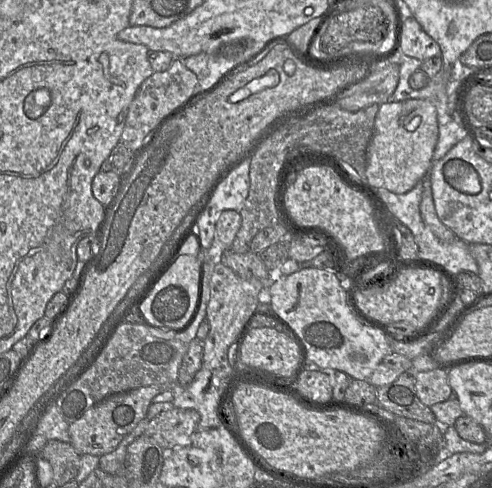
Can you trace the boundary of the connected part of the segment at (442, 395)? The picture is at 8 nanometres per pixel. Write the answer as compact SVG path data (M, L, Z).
M440 367L418 372L415 376L415 390L420 401L431 407L450 398L452 388L448 383L448 373Z

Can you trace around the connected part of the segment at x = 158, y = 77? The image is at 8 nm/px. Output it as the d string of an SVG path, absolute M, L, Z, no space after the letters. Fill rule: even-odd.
M174 58L169 69L163 72L153 72L140 85L129 106L125 126L121 134L121 142L130 150L139 152L160 124L166 122L186 102L203 89L200 87L195 73L184 65L183 60Z

